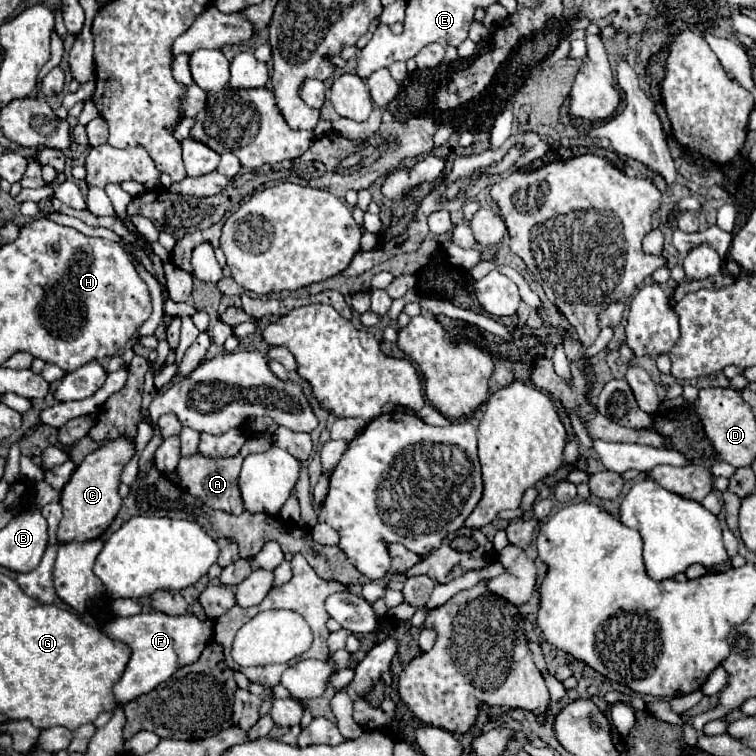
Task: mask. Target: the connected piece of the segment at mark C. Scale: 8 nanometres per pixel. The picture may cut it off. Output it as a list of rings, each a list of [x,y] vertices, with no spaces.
[[[116,438],[112,442],[106,442],[102,448],[96,452],[88,454],[82,464],[74,470],[70,482],[62,488],[60,502],[64,508],[64,518],[60,520],[56,538],[58,544],[68,544],[68,542],[88,542],[94,538],[100,538],[106,528],[112,524],[116,518],[122,498],[118,496],[118,484],[120,484],[120,472],[126,462],[134,456],[134,444],[128,442],[126,438]]]

